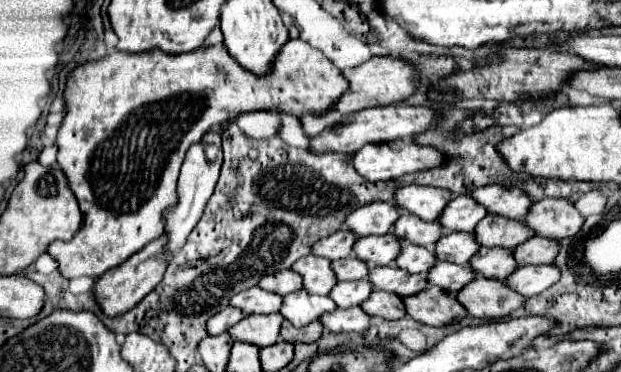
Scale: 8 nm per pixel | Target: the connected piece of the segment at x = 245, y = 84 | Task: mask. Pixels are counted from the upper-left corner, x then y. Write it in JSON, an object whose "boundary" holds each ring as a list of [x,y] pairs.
{"boundary":[[[289,40],[277,54],[273,72],[255,76],[243,70],[229,56],[223,44],[199,48],[189,54],[169,56],[159,50],[145,54],[111,52],[93,62],[85,62],[69,72],[65,100],[65,118],[57,134],[57,164],[61,166],[69,188],[73,190],[83,212],[81,232],[69,242],[53,242],[49,254],[59,262],[65,278],[91,276],[99,278],[107,270],[123,264],[131,254],[139,252],[151,240],[163,234],[165,210],[177,202],[177,178],[189,146],[201,142],[213,124],[225,124],[251,110],[281,110],[297,118],[305,114],[327,112],[349,88],[341,70],[319,50],[303,40]]]}

